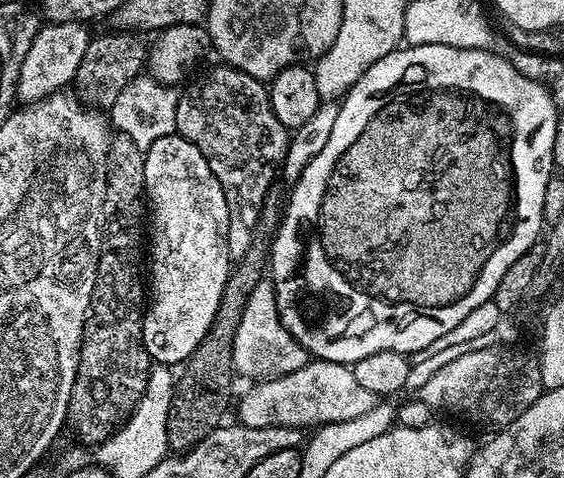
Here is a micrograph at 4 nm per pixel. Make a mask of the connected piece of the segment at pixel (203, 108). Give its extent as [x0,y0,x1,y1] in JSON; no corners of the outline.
[175,63,291,261]

